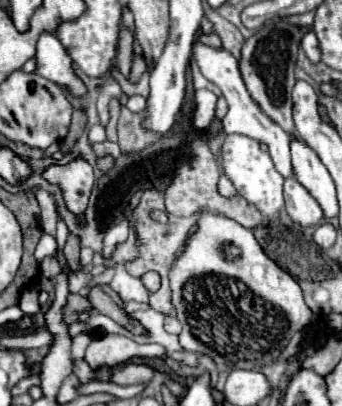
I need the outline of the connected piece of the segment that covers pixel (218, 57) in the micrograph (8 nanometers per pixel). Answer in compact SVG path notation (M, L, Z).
M200 41L194 43L194 59L196 59L202 75L206 79L210 79L212 83L216 83L220 87L222 95L228 101L228 113L222 119L224 133L240 133L240 135L254 137L260 143L266 143L268 149L270 149L272 161L276 165L276 169L278 169L278 173L284 175L284 177L292 177L294 169L292 169L292 159L290 159L290 135L280 125L276 125L268 115L264 115L262 109L252 101L252 97L248 95L248 91L244 87L244 81L240 77L238 61L226 49L212 49L208 45L202 45Z

